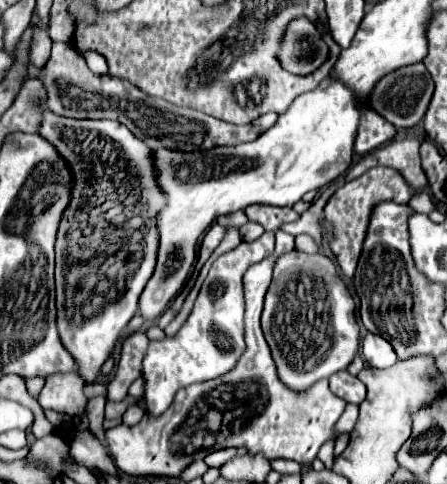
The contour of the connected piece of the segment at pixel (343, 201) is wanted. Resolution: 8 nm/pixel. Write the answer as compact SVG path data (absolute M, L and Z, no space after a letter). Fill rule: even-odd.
M373 167L361 177L345 183L341 189L337 189L327 203L327 221L331 223L329 231L329 247L337 257L337 263L345 277L353 277L357 259L365 241L365 231L369 225L371 209L381 201L393 201L393 203L409 203L411 189L405 185L405 179L401 179L401 173L389 169L389 167Z

